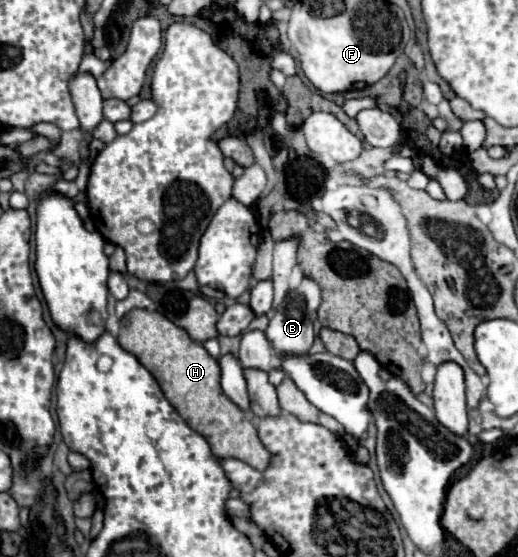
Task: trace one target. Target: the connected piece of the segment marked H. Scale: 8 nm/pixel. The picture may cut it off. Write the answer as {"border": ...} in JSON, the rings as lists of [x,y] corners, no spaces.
{"border":[[[135,308],[121,318],[117,340],[157,378],[165,398],[169,398],[171,406],[185,418],[185,422],[189,422],[189,426],[209,442],[213,456],[237,458],[257,470],[263,470],[269,464],[269,452],[261,444],[255,426],[221,390],[219,362],[209,356],[201,344],[193,342],[185,330],[159,312]]]}

